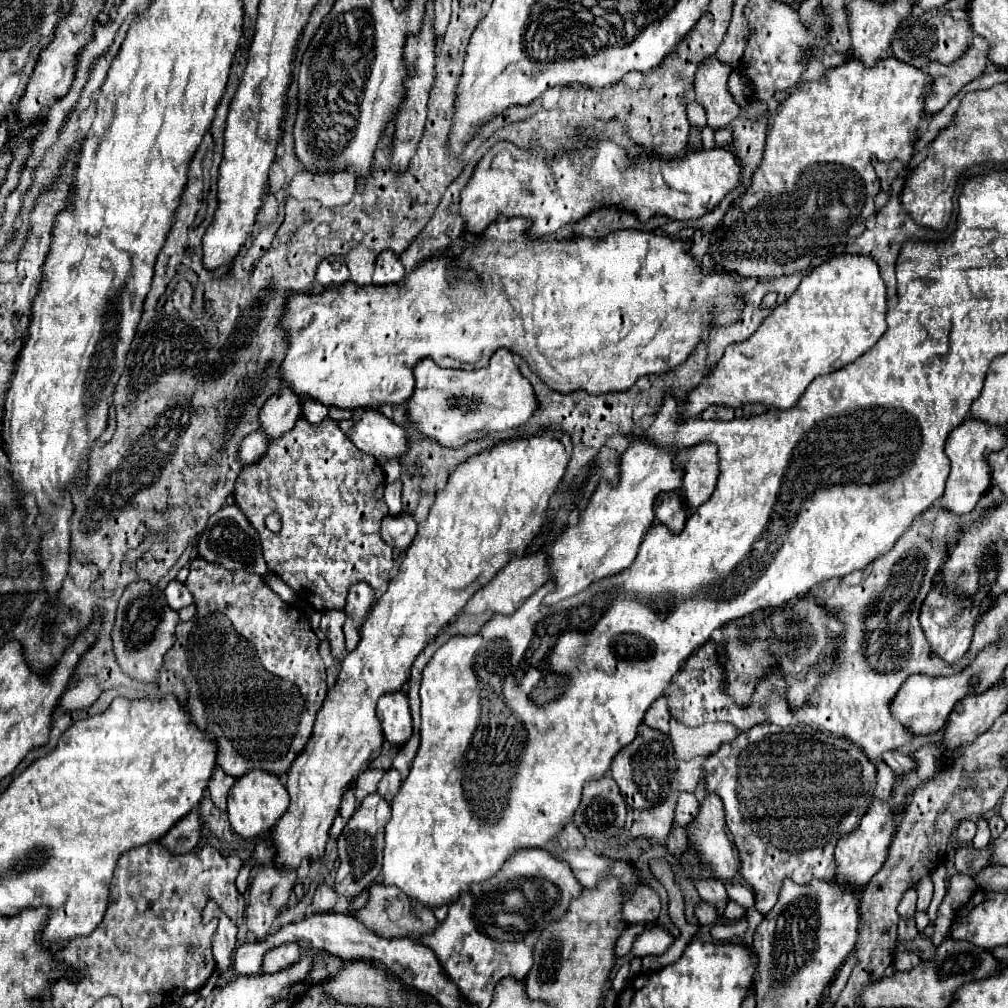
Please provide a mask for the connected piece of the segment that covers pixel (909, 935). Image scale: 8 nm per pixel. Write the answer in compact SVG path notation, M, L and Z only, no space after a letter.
M901 918L899 920L899 940L913 940L917 936L915 920L913 918Z

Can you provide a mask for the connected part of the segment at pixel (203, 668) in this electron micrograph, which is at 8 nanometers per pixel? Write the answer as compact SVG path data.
M195 558L191 560L191 568L189 568L189 576L185 580L189 592L193 594L193 600L197 604L197 614L193 620L189 622L179 622L177 626L177 642L173 644L173 648L165 654L165 668L171 670L171 672L177 672L185 678L187 682L187 696L189 696L189 702L187 702L187 712L189 716L193 718L193 722L197 722L199 728L203 730L209 730L217 742L219 742L219 756L217 756L217 766L223 768L229 776L243 776L245 772L249 770L255 770L255 768L265 768L269 770L271 774L285 774L291 766L291 762L301 754L301 750L305 748L309 736L311 736L311 730L313 730L313 722L315 722L315 714L317 710L321 708L321 702L325 700L325 694L327 694L327 682L325 682L325 664L319 656L319 638L315 636L315 632L311 630L311 624L307 620L307 616L297 610L295 606L283 602L265 582L259 574L249 574L249 570L225 570L223 566L219 564L213 564L213 562L207 562L203 558Z

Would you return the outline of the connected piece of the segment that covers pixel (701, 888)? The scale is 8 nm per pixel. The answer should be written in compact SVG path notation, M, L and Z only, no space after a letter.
M699 878L695 882L695 888L697 888L699 896L705 902L709 902L709 904L713 904L713 906L719 908L719 914L723 918L723 910L725 910L727 900L729 900L727 894L725 894L725 886L719 880L713 880L713 878Z

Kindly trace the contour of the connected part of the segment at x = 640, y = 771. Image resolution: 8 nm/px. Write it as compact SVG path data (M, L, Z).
M645 724L637 728L637 738L619 750L619 754L613 758L611 764L611 776L619 784L621 794L629 808L633 810L651 810L667 800L671 794L671 782L677 770L675 762L675 750L667 734L653 730Z

